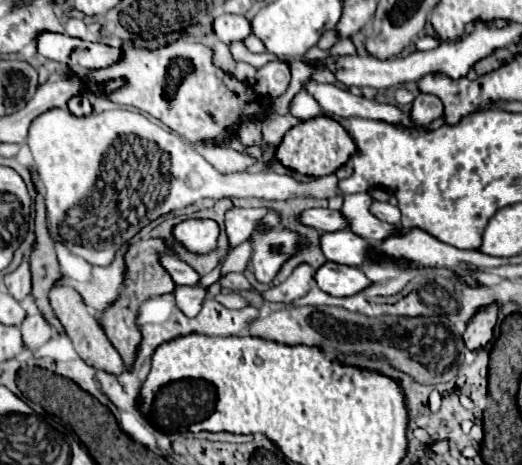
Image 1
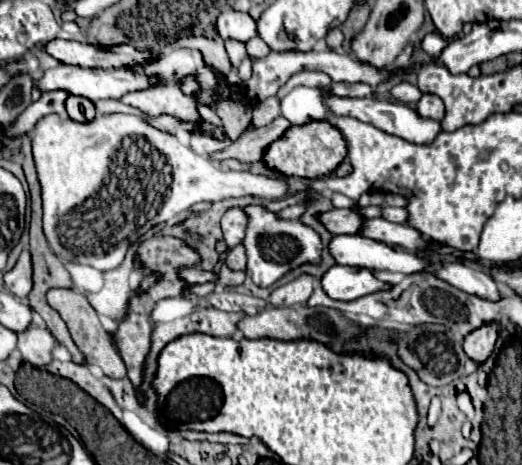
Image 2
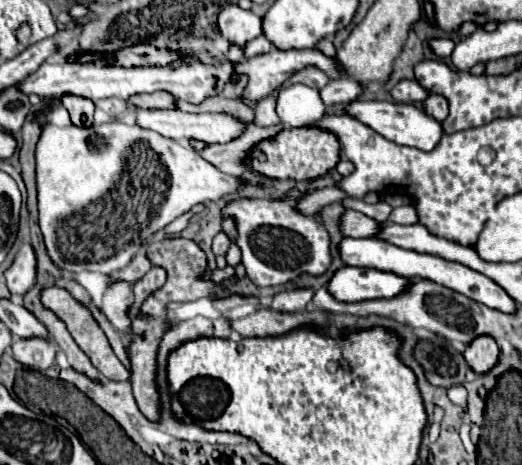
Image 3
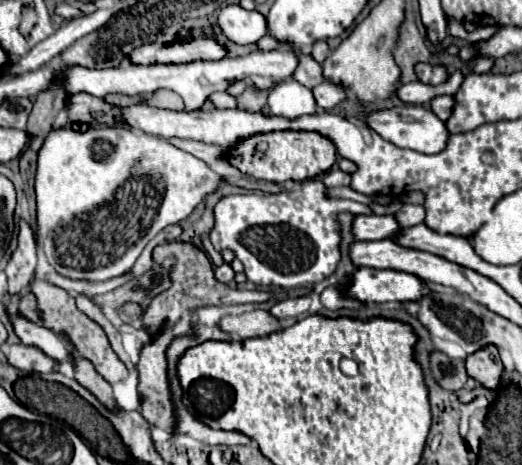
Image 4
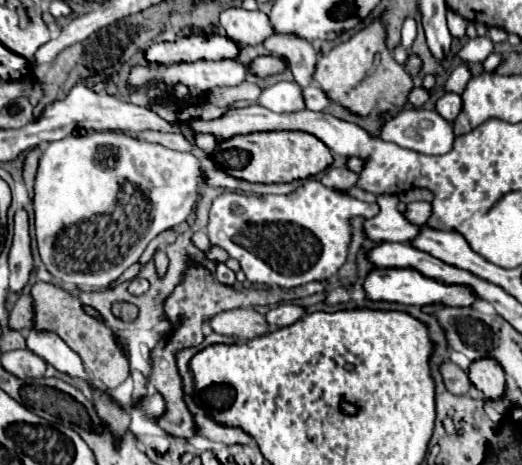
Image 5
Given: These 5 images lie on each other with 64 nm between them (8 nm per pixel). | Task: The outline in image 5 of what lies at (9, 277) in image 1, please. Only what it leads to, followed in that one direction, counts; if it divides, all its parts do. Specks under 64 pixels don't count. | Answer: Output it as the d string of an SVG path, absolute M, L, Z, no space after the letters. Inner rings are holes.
M20 208L14 214L14 238L10 248L10 290L20 292L26 286L32 268L28 214L24 208Z

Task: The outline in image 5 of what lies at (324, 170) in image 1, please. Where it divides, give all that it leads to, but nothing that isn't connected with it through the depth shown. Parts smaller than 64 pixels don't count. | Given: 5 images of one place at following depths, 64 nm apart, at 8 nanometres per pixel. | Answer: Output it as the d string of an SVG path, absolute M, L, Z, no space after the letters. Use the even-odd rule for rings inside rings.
M254 132L220 140L212 152L212 160L232 178L254 184L274 184L316 176L332 164L332 154L316 136L306 132Z

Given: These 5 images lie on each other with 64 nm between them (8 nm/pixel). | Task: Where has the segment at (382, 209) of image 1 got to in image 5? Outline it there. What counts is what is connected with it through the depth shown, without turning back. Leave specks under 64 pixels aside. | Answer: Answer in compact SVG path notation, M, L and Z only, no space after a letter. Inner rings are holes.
M412 202L412 204L408 204L404 216L406 216L410 222L422 226L422 224L426 224L428 218L432 216L432 204L430 204L430 202Z

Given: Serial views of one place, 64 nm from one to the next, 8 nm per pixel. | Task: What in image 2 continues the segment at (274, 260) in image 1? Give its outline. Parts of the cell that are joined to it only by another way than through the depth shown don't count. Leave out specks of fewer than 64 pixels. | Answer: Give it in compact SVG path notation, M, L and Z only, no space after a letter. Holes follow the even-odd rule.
M246 206L242 208L248 226L246 226L246 236L244 236L244 248L248 256L248 276L254 280L254 284L266 288L276 284L284 274L290 270L302 266L302 264L320 264L322 262L322 238L320 234L312 228L306 226L302 220L284 220L276 212L270 212L266 206Z

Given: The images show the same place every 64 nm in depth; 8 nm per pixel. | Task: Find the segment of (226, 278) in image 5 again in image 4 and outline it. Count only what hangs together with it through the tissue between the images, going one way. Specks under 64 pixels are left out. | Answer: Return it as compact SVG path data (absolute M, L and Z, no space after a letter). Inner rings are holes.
M222 264L222 266L218 266L216 270L214 270L214 274L216 274L216 280L218 282L224 282L224 284L230 284L232 280L234 280L234 270L230 268L230 264Z

